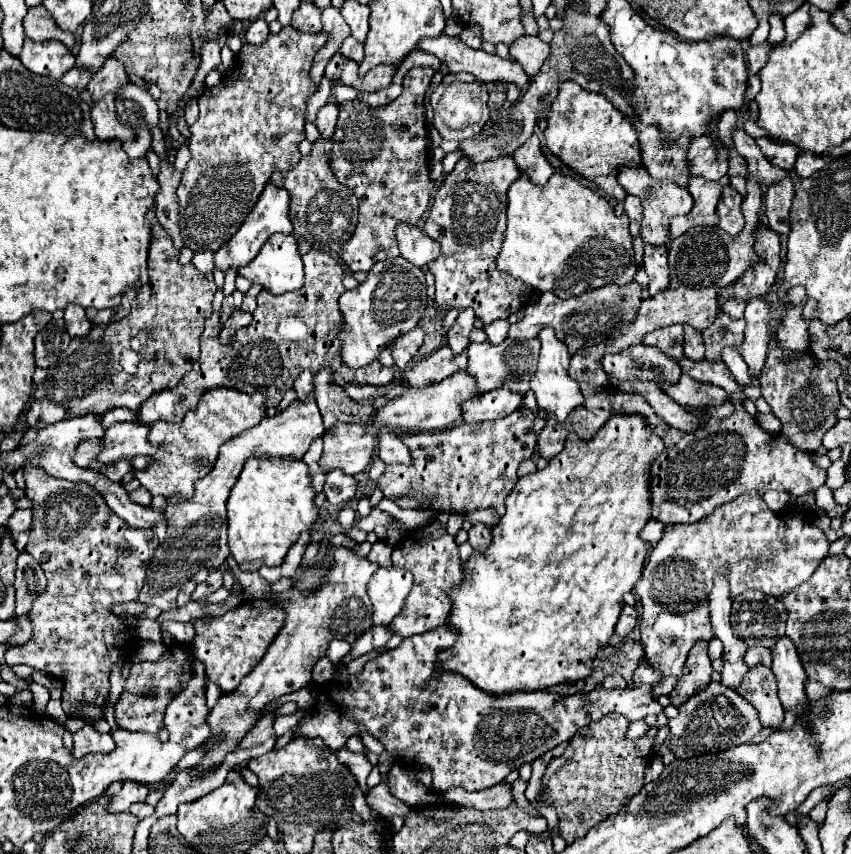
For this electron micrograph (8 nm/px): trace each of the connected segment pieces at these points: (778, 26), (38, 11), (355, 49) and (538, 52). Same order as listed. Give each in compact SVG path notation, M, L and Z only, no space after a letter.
M772 14L772 16L769 16L769 22L770 36L768 36L768 42L772 46L778 46L784 40L784 36L786 36L786 32L784 32L784 18L780 14Z
M36 6L36 8L28 10L28 14L24 18L24 28L26 28L26 36L30 40L38 40L38 42L58 40L68 48L72 48L76 42L72 32L64 32L56 26L54 18L50 16L50 12L44 6Z
M348 36L344 42L342 42L342 48L340 48L340 52L346 56L346 58L350 58L350 60L354 60L354 62L362 62L362 58L364 58L364 48L362 48L362 44L356 40L356 38L352 38L352 36Z
M522 36L510 46L510 60L518 62L530 78L536 76L548 54L550 46L542 42L538 36Z

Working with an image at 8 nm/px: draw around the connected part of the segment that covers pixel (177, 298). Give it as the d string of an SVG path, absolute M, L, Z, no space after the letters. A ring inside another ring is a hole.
M148 212L148 220L154 224L152 244L148 252L148 286L138 290L138 296L132 302L132 310L126 318L116 324L94 324L92 334L88 338L72 338L68 350L60 354L60 358L48 368L48 376L40 382L32 392L32 404L26 410L28 428L48 426L60 420L74 418L78 414L88 414L92 410L106 412L116 406L126 406L134 412L142 408L142 404L156 392L164 388L174 388L184 374L188 374L200 356L198 340L204 330L204 322L212 314L212 298L216 294L216 284L212 274L198 272L192 264L182 266L178 262L178 250L174 248L168 232L158 224L156 212Z

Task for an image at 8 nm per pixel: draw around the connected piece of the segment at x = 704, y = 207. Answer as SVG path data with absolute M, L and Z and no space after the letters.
M724 176L720 182L708 182L704 178L690 178L688 192L694 198L694 206L686 216L674 216L670 220L666 248L670 248L670 244L678 236L682 236L686 230L690 230L694 226L716 226L718 224L716 204L718 204L718 198L722 196L722 188L726 184L730 184L728 176Z

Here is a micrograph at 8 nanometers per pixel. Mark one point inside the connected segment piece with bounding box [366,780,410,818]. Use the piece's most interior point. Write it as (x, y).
(379, 799)

